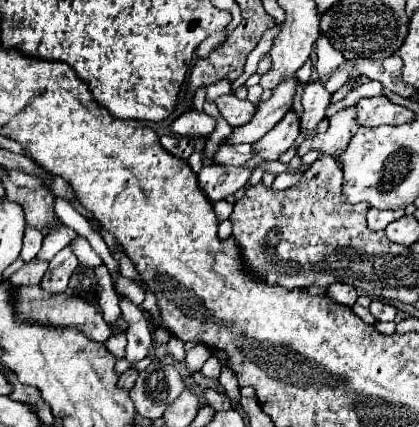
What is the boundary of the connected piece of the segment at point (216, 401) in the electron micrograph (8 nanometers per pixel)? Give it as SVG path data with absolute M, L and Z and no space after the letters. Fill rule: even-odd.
M206 389L204 391L204 399L206 399L206 403L208 403L214 411L230 409L230 407L232 407L228 395L226 395L226 393L220 393L220 391L216 391L216 389Z

